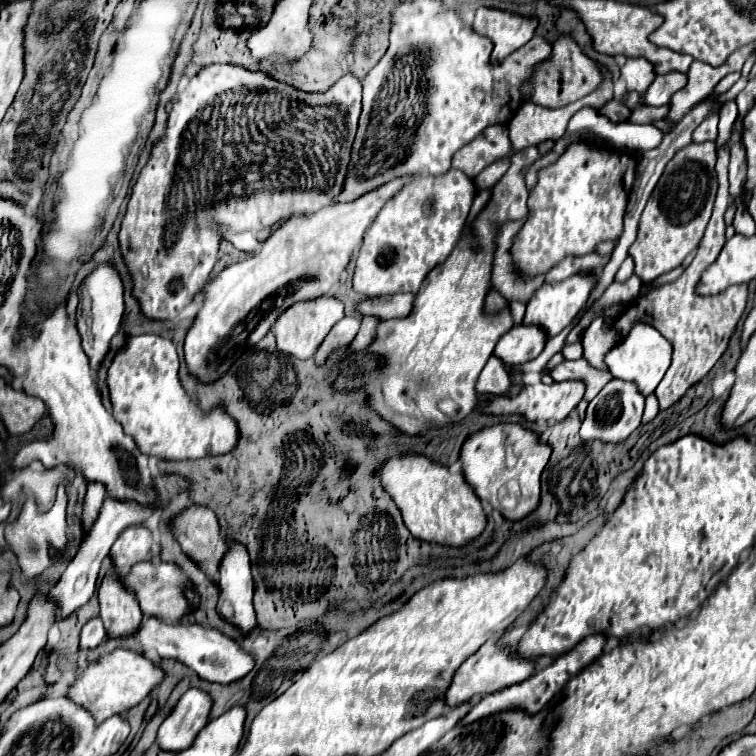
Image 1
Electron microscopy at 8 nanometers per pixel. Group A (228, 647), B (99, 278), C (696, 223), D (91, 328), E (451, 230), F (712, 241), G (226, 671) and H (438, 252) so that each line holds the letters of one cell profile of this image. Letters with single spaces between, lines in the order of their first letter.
A G
B D
C
E H
F

